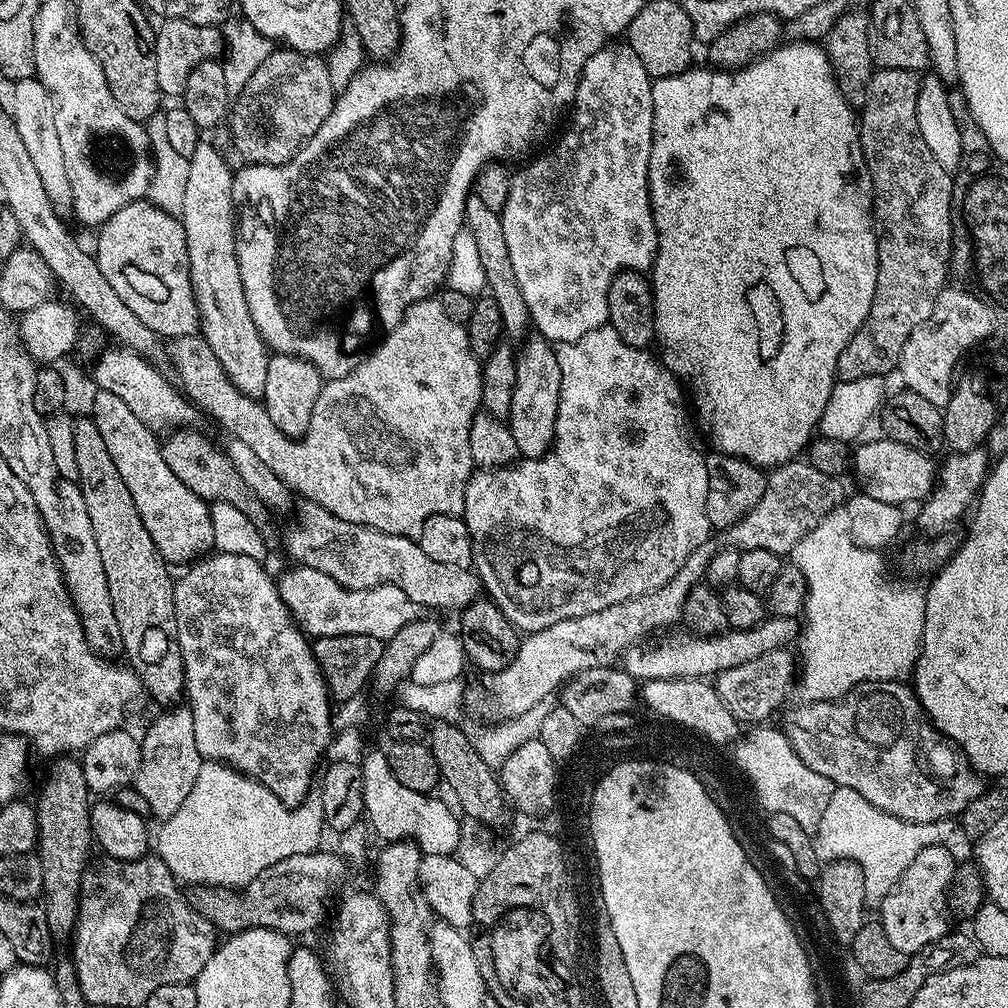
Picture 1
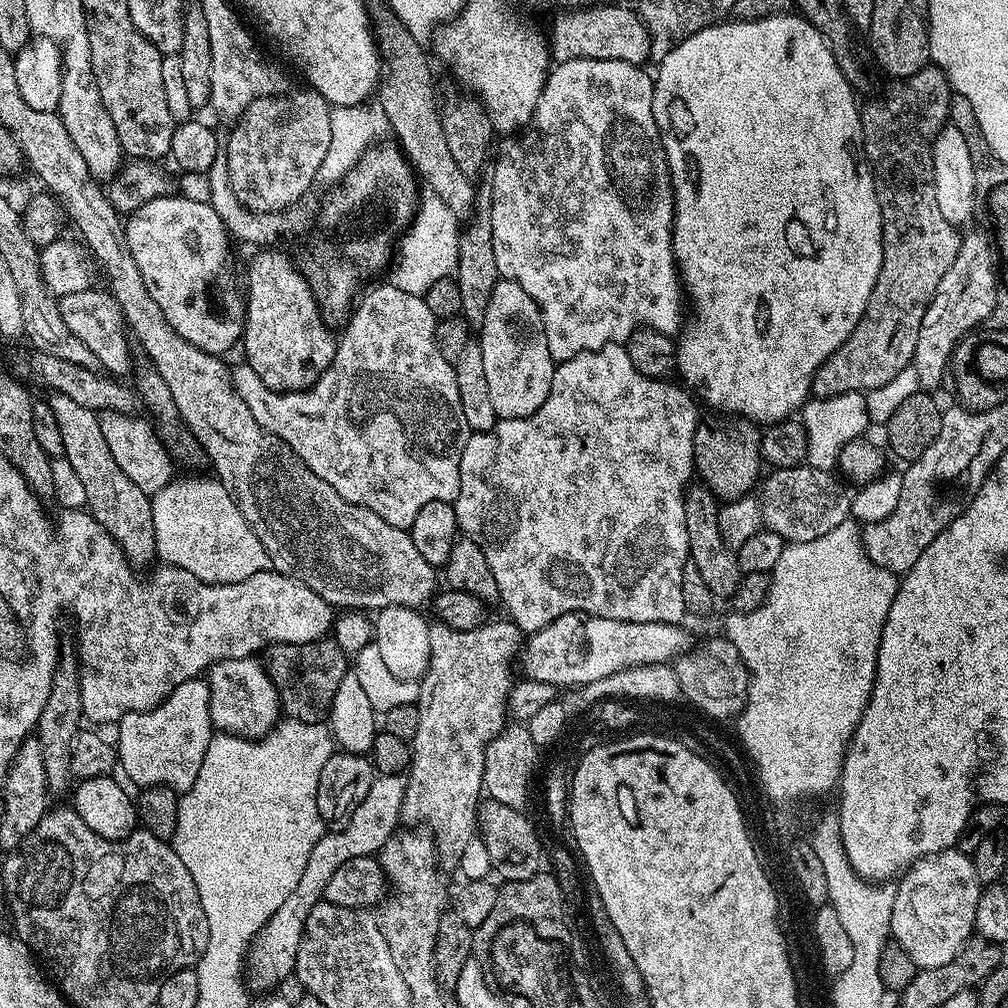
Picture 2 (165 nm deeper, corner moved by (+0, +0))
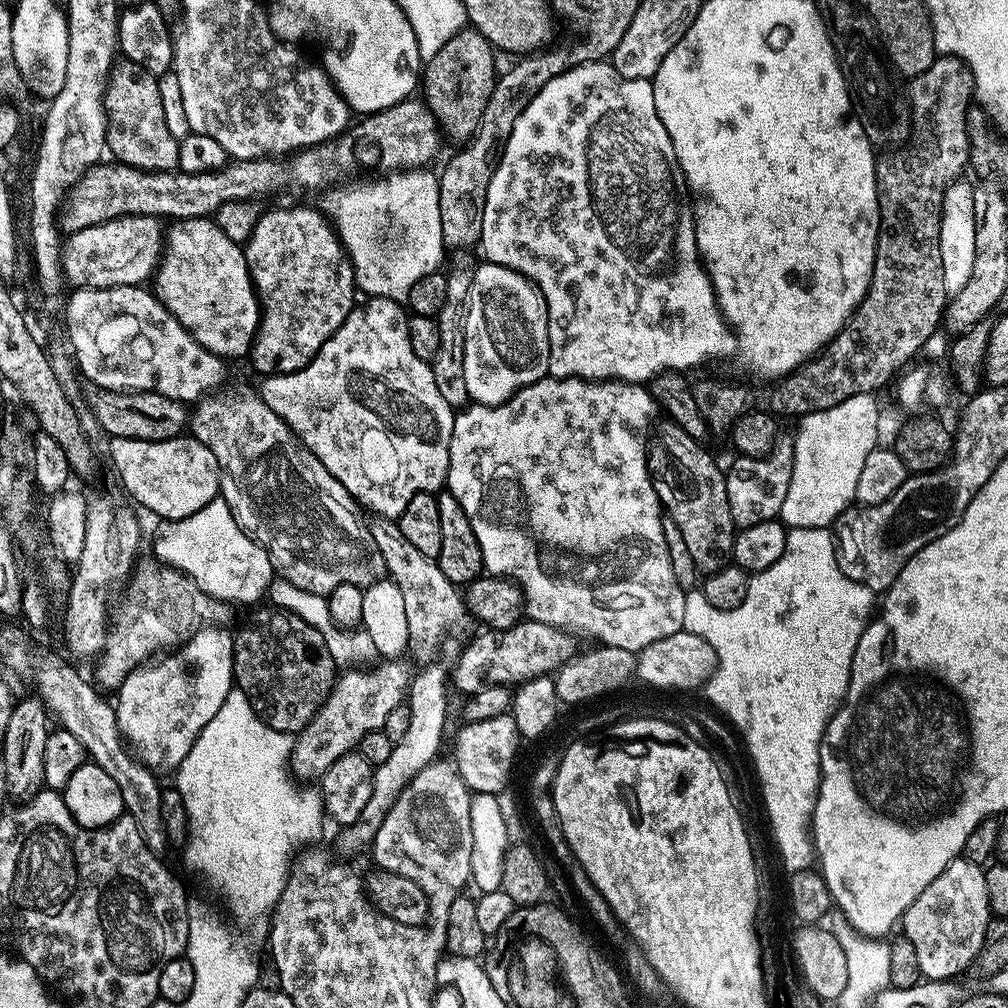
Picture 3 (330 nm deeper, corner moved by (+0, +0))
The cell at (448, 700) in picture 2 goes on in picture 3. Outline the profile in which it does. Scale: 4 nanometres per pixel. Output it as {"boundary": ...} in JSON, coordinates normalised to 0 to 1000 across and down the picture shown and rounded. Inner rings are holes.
{"boundary":[[[373,512],[370,517],[365,520],[365,528],[371,534],[371,542],[375,542],[375,550],[379,550],[384,574],[390,575],[395,585],[399,585],[399,594],[403,601],[405,645],[413,650],[417,657],[424,657],[434,650],[438,639],[437,634],[439,633],[444,619],[452,619],[462,611],[457,584],[448,579],[442,569],[438,569],[432,556],[411,546],[411,542],[407,542],[407,538],[397,532],[393,516]]]}

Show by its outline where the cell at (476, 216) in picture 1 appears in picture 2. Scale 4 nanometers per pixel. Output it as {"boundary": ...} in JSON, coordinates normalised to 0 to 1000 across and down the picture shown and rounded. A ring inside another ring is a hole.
{"boundary":[[[384,3],[369,4],[367,8],[369,18],[369,31],[373,33],[373,42],[379,57],[380,75],[375,84],[375,101],[385,118],[385,125],[388,134],[394,135],[396,146],[402,156],[407,160],[410,168],[414,172],[421,171],[421,179],[426,183],[428,193],[438,196],[442,204],[446,204],[448,211],[453,216],[464,216],[469,213],[472,204],[472,191],[474,189],[469,176],[458,173],[458,168],[450,162],[450,156],[446,154],[446,148],[442,142],[442,133],[438,129],[437,120],[437,107],[435,99],[433,103],[433,83],[429,80],[429,63],[425,61],[425,56],[421,53],[422,45],[399,26],[399,22],[386,10]]]}

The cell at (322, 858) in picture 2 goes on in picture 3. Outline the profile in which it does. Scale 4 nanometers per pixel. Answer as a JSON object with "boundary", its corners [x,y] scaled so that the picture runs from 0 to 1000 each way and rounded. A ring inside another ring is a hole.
{"boundary":[[[420,660],[417,668],[408,672],[405,680],[403,697],[407,704],[407,721],[403,729],[390,737],[387,744],[387,752],[383,756],[372,759],[369,767],[369,783],[367,784],[367,796],[359,803],[359,808],[351,816],[338,820],[337,830],[333,837],[341,849],[349,849],[352,845],[368,842],[369,833],[375,825],[375,819],[379,817],[379,812],[390,799],[398,784],[405,779],[411,768],[419,764],[423,759],[438,749],[437,733],[440,730],[440,713],[444,710],[445,680],[437,683],[437,663],[427,663]]]}

